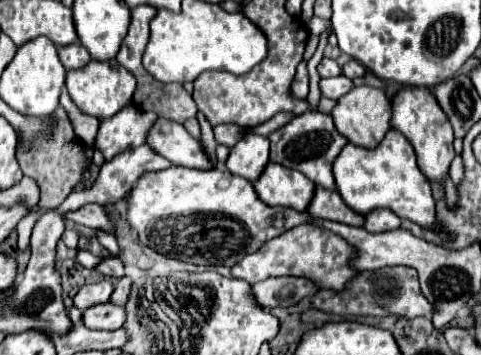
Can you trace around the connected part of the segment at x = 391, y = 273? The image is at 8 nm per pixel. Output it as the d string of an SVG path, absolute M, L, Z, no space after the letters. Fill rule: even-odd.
M383 267L377 271L359 273L345 291L335 293L321 289L313 297L313 307L323 309L333 315L399 315L399 317L429 317L433 315L433 305L423 297L417 281L417 271L413 267Z

